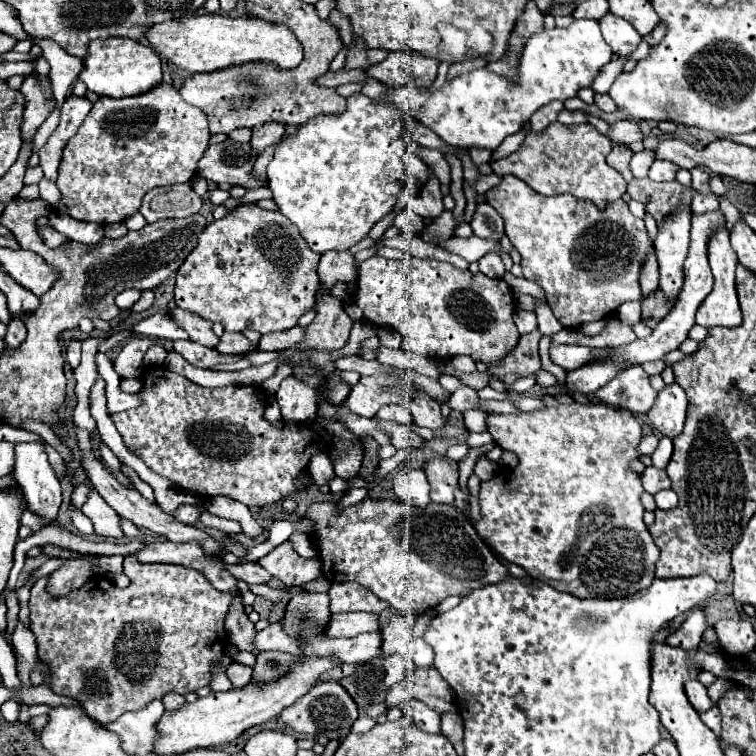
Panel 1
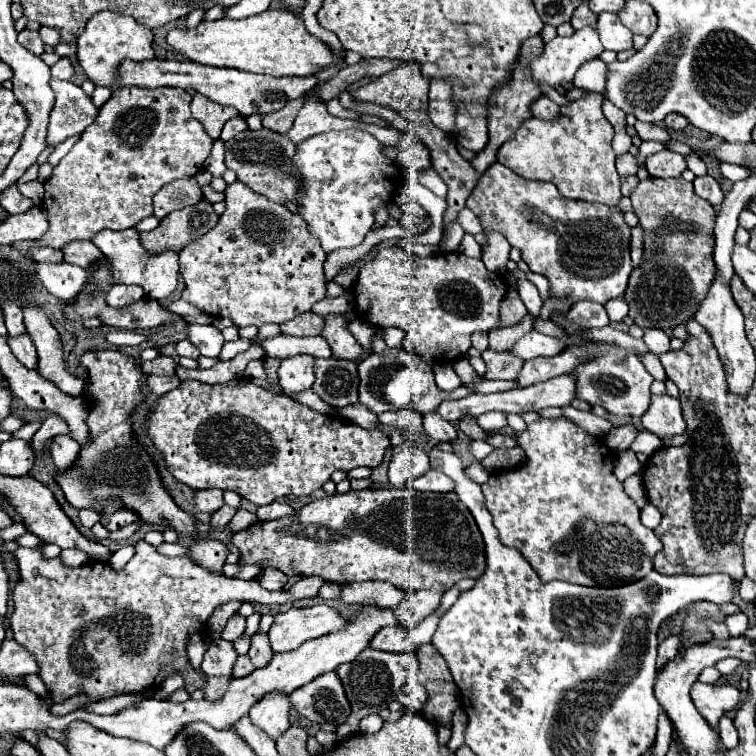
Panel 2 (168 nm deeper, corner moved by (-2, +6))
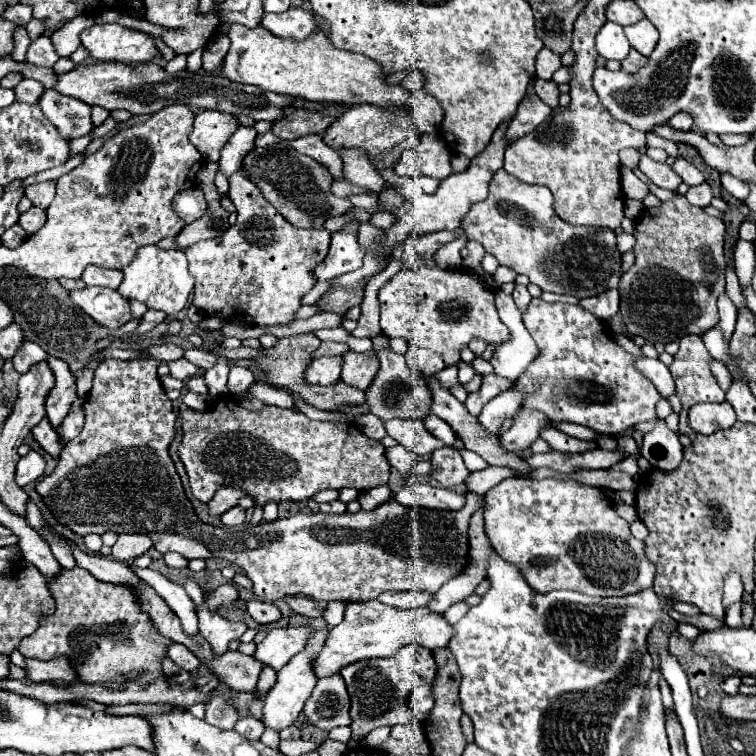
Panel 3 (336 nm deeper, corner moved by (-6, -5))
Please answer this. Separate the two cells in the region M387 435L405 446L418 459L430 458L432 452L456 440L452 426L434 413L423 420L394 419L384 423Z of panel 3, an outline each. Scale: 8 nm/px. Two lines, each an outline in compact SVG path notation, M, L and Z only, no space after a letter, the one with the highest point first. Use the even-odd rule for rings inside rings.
M434 413L428 414L428 417L423 418L421 422L427 428L428 433L432 433L443 445L451 445L456 440L452 426L434 415Z
M394 419L384 423L387 435L390 435L397 444L405 446L418 459L430 458L432 452L441 448L443 443L428 433L427 428L420 420Z

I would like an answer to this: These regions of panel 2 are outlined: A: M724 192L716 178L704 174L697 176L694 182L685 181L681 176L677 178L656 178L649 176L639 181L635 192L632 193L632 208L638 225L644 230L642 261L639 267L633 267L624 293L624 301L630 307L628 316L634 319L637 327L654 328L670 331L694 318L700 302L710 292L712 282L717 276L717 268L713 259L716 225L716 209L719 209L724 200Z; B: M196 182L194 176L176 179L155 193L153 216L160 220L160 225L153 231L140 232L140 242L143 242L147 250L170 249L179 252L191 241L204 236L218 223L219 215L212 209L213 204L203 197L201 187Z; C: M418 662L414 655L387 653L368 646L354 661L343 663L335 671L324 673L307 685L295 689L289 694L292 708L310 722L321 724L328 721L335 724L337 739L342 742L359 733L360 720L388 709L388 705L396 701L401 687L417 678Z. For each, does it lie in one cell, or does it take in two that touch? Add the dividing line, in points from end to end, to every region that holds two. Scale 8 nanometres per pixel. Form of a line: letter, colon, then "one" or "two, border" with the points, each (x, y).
A: two, border (693, 183), (693, 190), (700, 197), (707, 200), (715, 209)
B: two, border (203, 198), (192, 205), (173, 210), (160, 220)
C: two, border (335, 671), (344, 689), (344, 694), (350, 708), (343, 723), (337, 726)

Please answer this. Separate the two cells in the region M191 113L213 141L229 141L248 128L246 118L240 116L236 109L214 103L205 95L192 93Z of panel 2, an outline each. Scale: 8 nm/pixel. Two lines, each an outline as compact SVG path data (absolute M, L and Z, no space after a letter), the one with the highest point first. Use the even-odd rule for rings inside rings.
M192 93L191 113L192 117L201 123L204 132L208 133L213 141L220 139L220 133L225 123L239 115L232 106L214 103L205 95L195 93Z
M238 115L232 119L229 119L229 121L227 121L222 128L220 139L223 142L226 142L232 139L232 137L236 137L238 133L247 130L248 124L246 123L246 118L244 116Z

